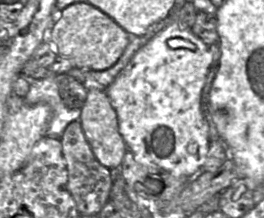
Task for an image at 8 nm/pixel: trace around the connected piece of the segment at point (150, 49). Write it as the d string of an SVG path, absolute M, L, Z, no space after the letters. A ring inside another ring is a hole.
M171 21L131 58L115 80L105 88L117 113L119 132L135 160L144 165L156 165L173 176L196 176L207 158L210 131L202 104L202 89L207 75L214 69L209 45L197 37L190 28Z

